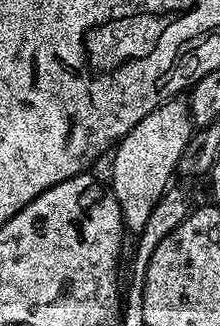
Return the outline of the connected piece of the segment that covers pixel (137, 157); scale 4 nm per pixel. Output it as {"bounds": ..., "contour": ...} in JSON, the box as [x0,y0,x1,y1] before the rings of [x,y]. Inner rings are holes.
{"bounds":[109,96,193,232],"contour":[[[183,96],[170,98],[167,102],[162,102],[145,120],[133,124],[129,132],[114,147],[111,158],[111,187],[109,193],[113,199],[114,205],[121,208],[123,213],[123,224],[128,231],[140,232],[145,228],[146,220],[153,213],[153,208],[168,187],[172,185],[171,177],[176,177],[179,169],[179,161],[189,144],[193,133],[193,123],[191,121],[191,107],[188,99]]]}

